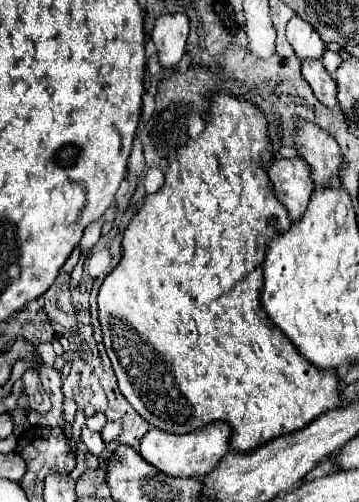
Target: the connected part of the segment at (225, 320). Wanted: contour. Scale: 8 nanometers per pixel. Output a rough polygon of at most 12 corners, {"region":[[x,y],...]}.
{"region":[[264,115],[206,129],[98,293],[126,401],[254,451],[342,405],[260,303]]}

